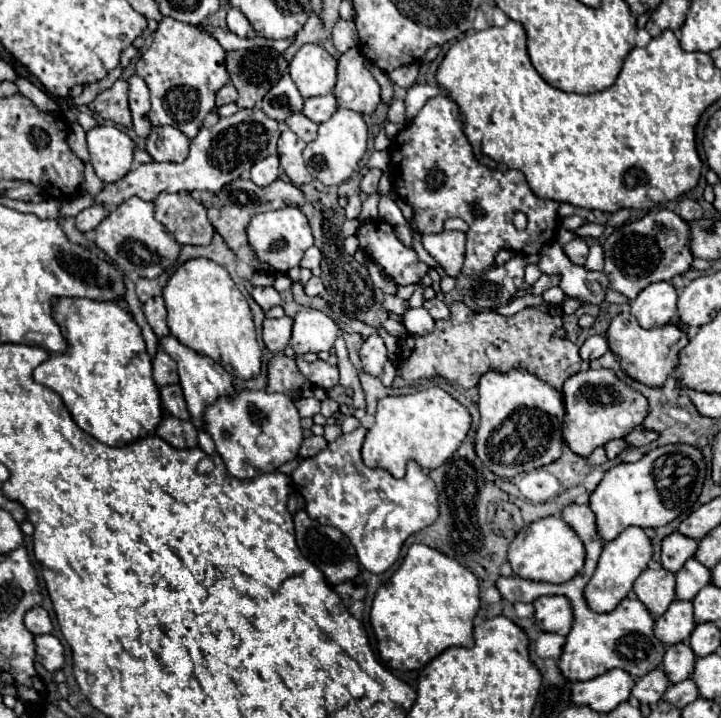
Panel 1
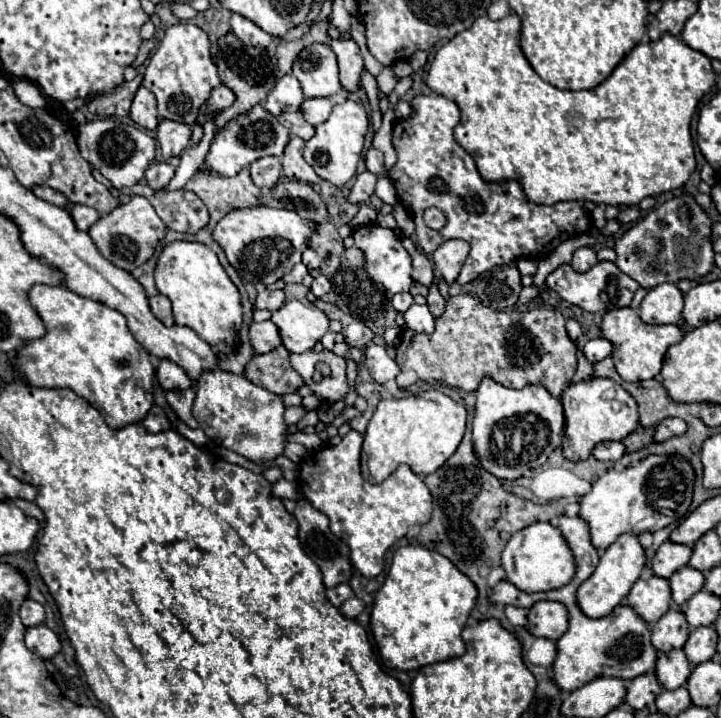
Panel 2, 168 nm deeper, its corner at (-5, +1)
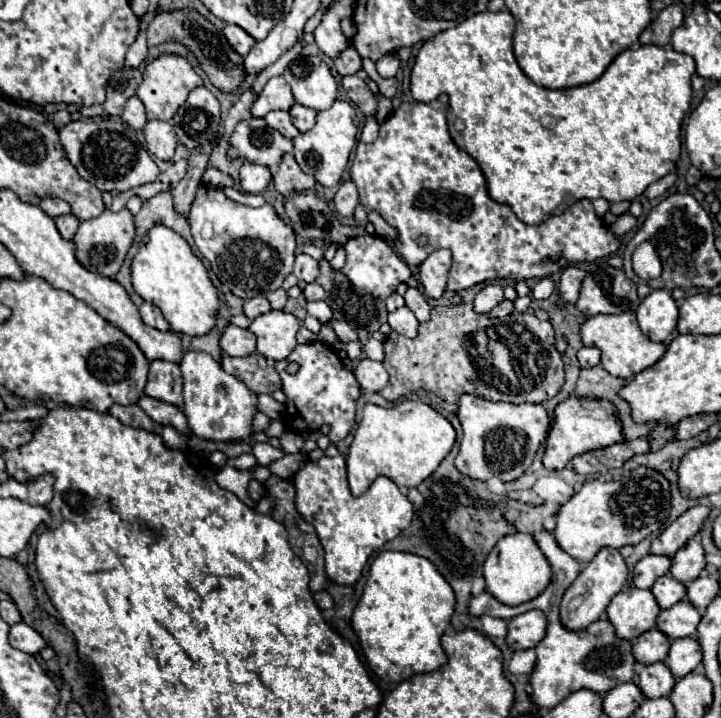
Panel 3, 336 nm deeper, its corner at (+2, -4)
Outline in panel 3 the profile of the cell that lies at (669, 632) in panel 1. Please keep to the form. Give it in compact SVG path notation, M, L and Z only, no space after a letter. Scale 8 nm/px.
M650 629L644 635L640 635L632 647L634 659L644 665L666 661L668 651L670 651L670 641L664 639L664 635L660 635L660 631L656 629Z

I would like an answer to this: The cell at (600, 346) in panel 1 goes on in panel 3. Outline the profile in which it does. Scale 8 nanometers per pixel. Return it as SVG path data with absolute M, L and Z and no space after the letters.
M582 347L578 351L580 367L594 367L600 363L600 351L596 347Z

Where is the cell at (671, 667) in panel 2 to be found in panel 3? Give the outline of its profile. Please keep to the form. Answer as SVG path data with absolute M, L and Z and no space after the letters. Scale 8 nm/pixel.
M652 663L642 667L638 687L646 699L658 699L658 697L668 697L672 693L674 683L676 679L664 663Z

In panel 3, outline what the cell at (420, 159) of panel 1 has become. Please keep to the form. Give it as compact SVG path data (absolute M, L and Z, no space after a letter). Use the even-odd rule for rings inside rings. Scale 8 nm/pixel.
M440 101L430 103L402 103L394 109L384 123L380 123L378 139L372 143L358 143L356 157L350 167L350 179L356 183L360 193L360 205L364 211L378 211L394 229L398 229L396 253L408 265L420 265L428 253L436 249L452 251L452 275L448 277L448 291L462 291L472 285L490 279L542 279L552 277L560 269L574 263L588 263L600 257L612 255L620 247L620 237L616 237L606 223L596 215L590 199L580 199L572 203L562 215L554 215L542 225L524 225L508 205L496 203L488 195L484 183L484 173L478 163L456 143L448 133L448 111ZM424 235L428 245L418 245L418 237ZM556 257L556 263L544 263L544 259Z

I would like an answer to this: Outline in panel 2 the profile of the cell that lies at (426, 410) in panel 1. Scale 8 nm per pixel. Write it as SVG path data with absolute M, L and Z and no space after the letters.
M427 390L419 396L401 400L381 400L373 418L369 420L363 452L361 472L369 482L383 482L395 472L399 464L409 464L419 476L435 472L447 458L451 458L465 434L467 410L463 404L451 400L439 390Z

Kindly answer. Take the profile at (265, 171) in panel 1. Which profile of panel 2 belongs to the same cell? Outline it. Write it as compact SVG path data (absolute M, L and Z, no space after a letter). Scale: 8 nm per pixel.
M277 156L259 158L249 166L249 172L257 188L271 188L281 178L281 160Z

